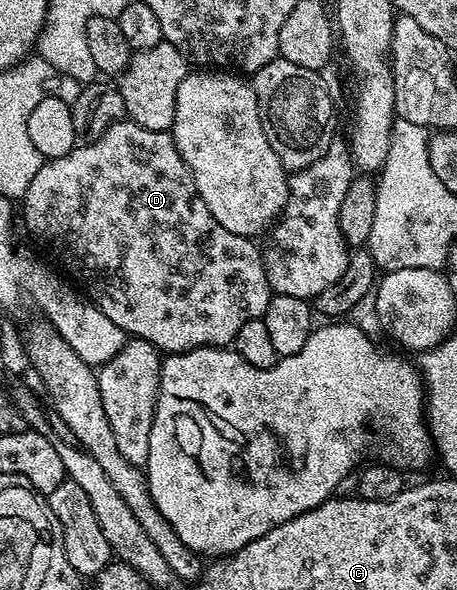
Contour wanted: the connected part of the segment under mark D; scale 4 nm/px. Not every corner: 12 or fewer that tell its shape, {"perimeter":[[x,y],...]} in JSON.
{"perimeter":[[170,132],[44,160],[28,231],[132,338],[230,346],[273,294]]}

